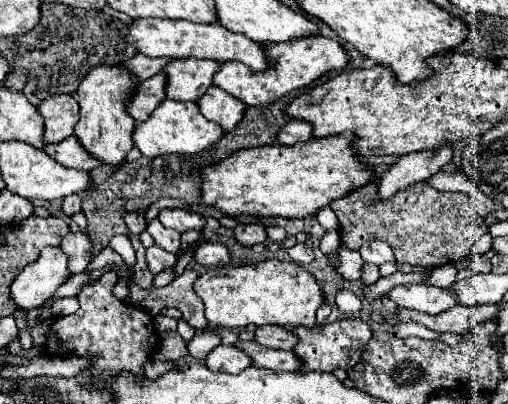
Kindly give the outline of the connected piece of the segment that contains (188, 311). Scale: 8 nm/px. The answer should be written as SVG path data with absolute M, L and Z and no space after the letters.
M186 270L180 278L176 278L168 286L152 288L152 290L140 290L130 278L132 284L130 304L148 312L152 317L158 315L165 307L178 308L182 312L182 318L194 330L200 330L208 326L208 322L204 318L204 306L196 298L196 292L192 290L196 278L198 278L196 270Z

